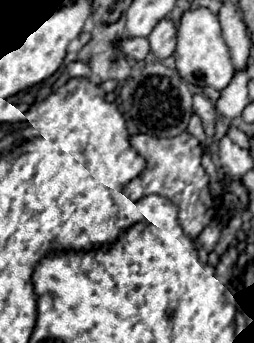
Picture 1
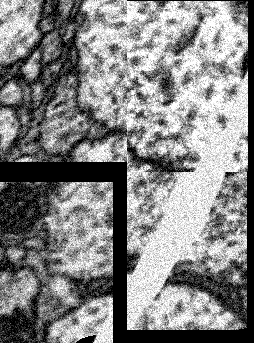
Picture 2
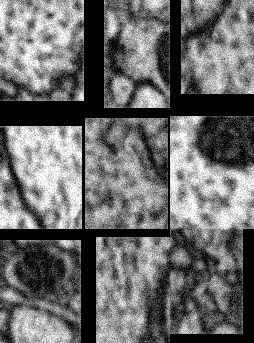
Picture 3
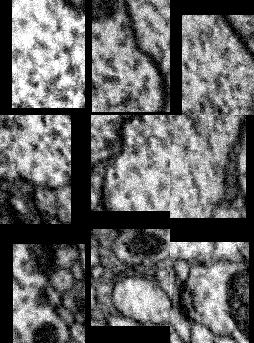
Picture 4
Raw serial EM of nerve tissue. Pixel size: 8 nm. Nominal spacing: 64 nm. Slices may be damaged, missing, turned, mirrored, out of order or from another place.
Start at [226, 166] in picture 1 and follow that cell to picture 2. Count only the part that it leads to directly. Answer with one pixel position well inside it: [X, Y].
[5, 120]

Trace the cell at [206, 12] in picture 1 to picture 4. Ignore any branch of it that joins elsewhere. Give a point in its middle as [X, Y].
[139, 300]

